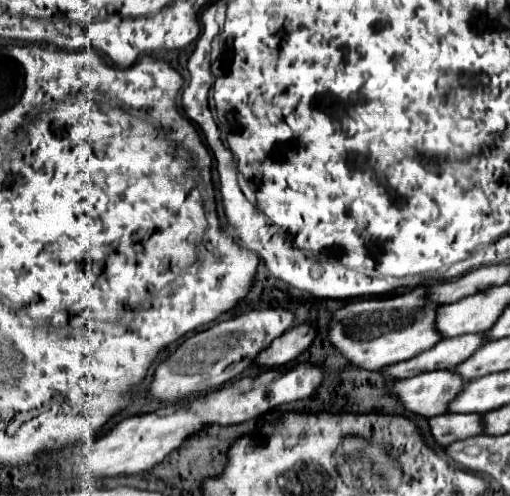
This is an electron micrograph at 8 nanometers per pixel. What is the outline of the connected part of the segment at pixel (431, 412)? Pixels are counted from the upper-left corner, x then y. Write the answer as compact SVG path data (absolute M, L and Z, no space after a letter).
M444 369L396 381L392 393L402 399L408 411L424 417L436 417L448 411L450 397L456 397L464 385L466 381L462 377Z

